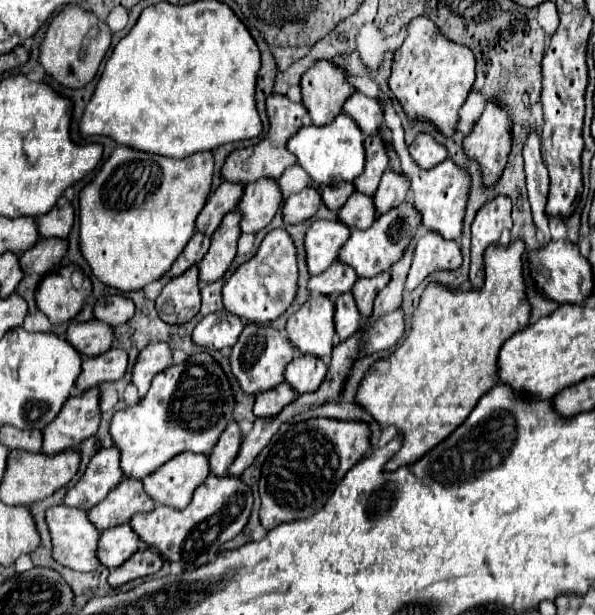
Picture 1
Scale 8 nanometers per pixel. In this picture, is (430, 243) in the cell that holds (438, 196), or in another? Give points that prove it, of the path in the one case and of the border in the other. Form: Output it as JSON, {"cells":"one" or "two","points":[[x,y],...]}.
{"cells":"two","points":[[423,232],[436,232],[438,233],[438,235],[444,237],[445,240],[454,240],[459,242]]}

